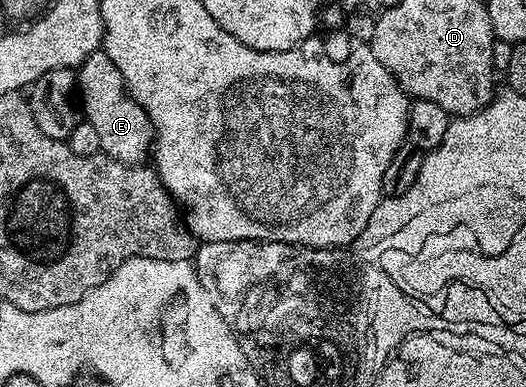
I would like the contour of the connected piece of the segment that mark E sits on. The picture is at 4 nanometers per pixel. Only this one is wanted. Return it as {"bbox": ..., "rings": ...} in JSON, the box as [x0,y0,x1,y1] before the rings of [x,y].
{"bbox":[78,51,154,165],"rings":[[[97,51],[80,64],[78,101],[90,127],[98,131],[98,143],[107,156],[116,157],[127,165],[138,165],[151,154],[154,134],[150,119],[144,108],[128,93],[126,83],[122,79],[122,71],[118,71],[110,55]]]}

